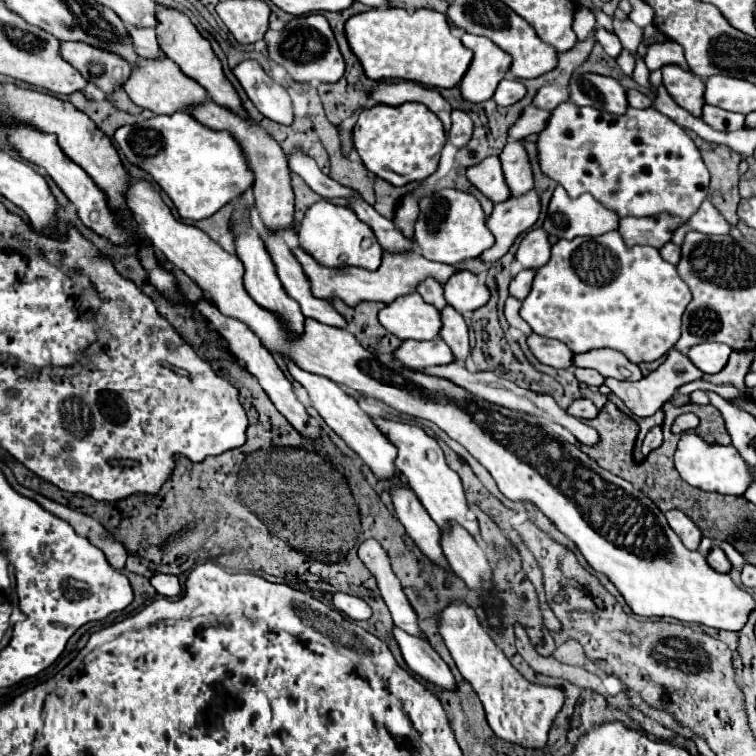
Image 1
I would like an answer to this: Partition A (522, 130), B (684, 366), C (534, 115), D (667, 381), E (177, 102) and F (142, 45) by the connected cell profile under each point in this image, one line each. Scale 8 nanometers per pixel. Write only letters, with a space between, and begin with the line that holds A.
A C
B D
E
F

